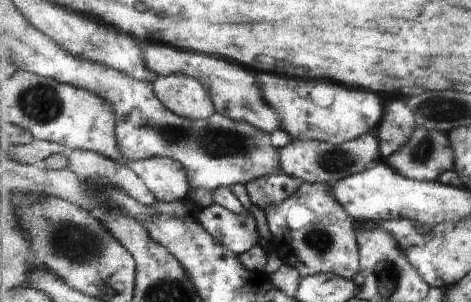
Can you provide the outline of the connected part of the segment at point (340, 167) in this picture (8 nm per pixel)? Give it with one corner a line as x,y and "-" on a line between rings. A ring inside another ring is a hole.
372,134
343,144
333,144
311,139
297,139
279,148
281,169
292,177
311,184
333,184
350,175
359,174
372,167
374,161
382,161
381,145

